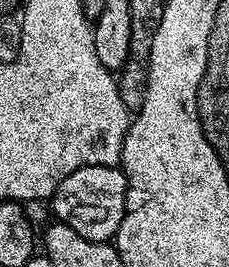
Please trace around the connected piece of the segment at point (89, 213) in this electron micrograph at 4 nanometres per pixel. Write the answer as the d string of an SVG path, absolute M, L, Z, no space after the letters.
M83 166L75 170L75 174L67 174L67 178L59 182L55 194L51 197L53 212L57 215L54 217L60 223L71 226L71 230L75 230L75 234L83 238L102 242L112 241L125 213L128 189L129 183L120 167Z

